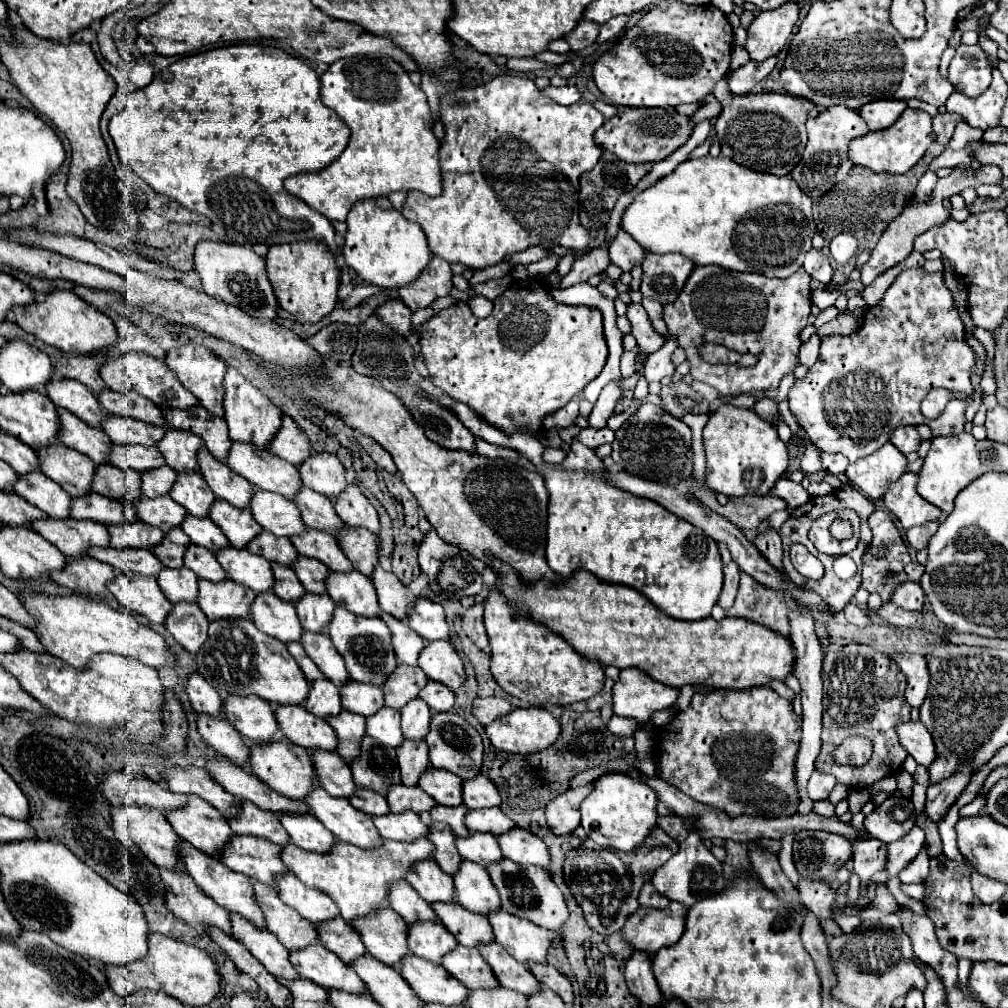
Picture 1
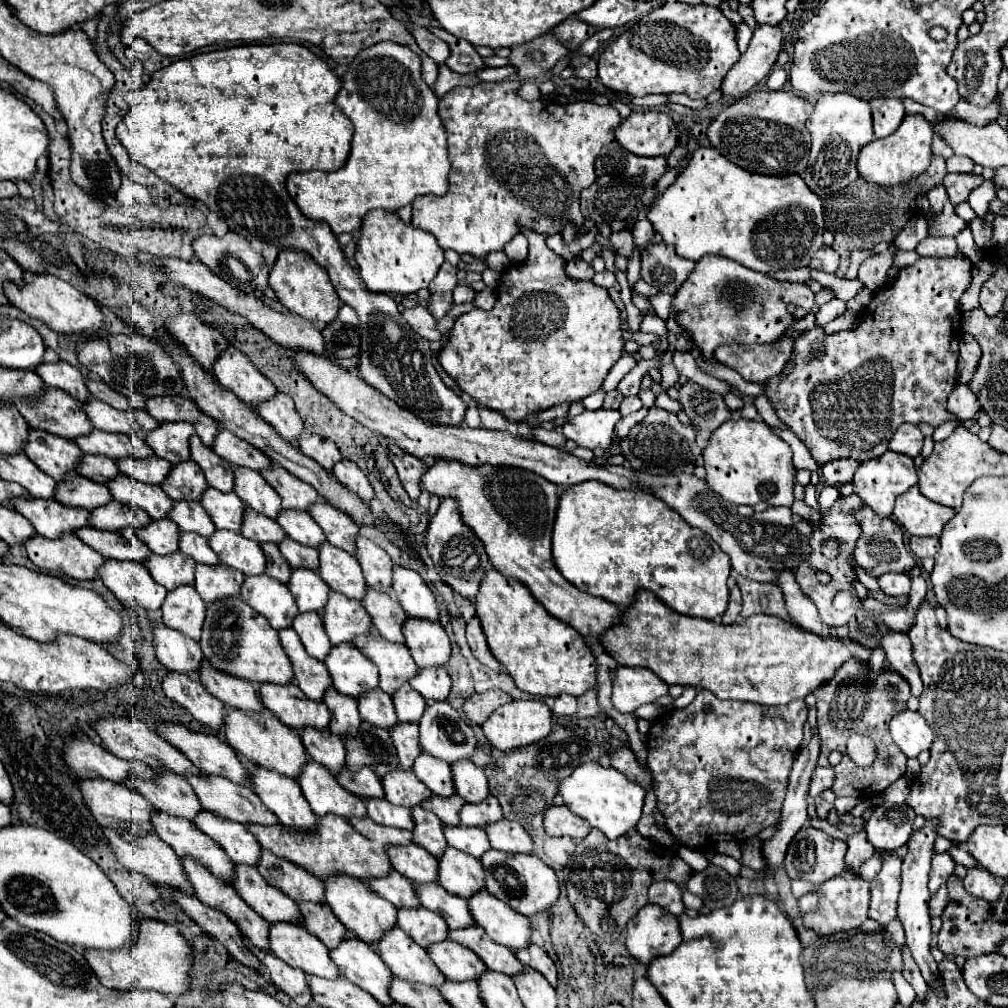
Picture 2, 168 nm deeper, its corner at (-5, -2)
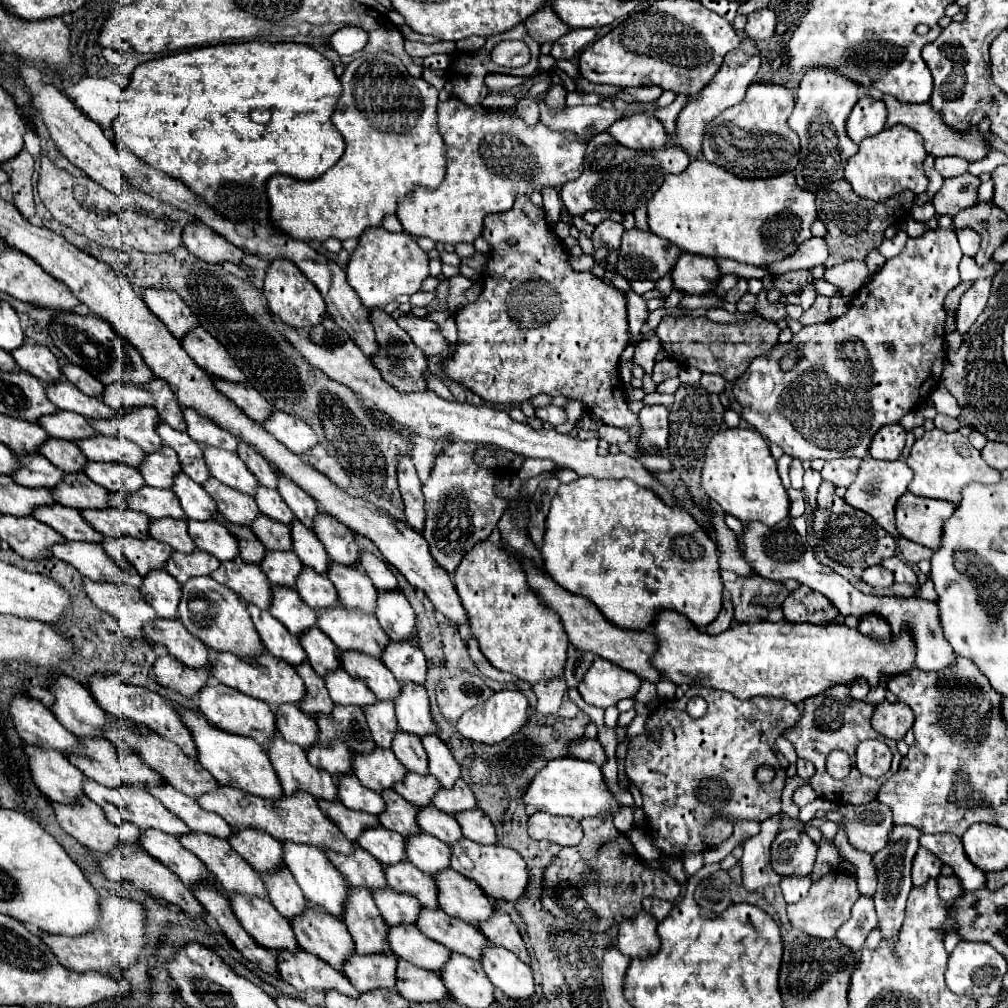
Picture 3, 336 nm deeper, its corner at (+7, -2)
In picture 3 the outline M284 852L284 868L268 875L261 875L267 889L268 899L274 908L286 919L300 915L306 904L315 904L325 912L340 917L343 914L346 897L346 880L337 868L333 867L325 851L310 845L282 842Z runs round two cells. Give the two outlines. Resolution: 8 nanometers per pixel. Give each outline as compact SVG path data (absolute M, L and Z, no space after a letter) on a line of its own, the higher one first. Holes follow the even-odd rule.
M293 841L282 842L284 852L284 868L291 871L293 879L297 881L299 887L308 900L308 903L319 906L325 912L340 917L343 914L346 897L346 880L337 868L333 867L325 851L310 845L294 843Z
M283 868L268 875L261 875L261 878L267 889L268 899L282 916L290 919L305 911L308 900L289 869Z

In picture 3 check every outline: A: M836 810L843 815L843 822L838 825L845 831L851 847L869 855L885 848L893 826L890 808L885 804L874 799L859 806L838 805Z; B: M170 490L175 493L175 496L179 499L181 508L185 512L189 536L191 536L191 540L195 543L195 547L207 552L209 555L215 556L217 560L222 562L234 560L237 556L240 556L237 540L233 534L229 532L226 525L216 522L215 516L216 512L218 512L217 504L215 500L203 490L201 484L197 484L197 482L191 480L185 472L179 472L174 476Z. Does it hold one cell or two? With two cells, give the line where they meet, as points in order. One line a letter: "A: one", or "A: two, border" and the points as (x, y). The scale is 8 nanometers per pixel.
A: one
B: two, border (214, 519), (200, 520), (187, 520)

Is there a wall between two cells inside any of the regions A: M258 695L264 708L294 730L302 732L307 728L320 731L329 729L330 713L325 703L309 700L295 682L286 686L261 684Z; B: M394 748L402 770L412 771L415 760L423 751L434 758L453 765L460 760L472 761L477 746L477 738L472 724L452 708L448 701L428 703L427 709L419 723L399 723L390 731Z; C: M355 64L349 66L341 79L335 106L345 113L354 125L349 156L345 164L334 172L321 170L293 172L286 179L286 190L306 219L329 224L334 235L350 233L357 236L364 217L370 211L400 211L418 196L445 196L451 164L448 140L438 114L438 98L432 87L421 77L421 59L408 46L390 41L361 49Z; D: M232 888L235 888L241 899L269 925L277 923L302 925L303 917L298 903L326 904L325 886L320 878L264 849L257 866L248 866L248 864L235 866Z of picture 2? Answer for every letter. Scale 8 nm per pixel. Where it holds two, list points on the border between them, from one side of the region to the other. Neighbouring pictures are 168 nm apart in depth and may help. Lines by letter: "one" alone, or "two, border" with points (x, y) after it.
A: one
B: two, border (418, 723), (417, 738), (424, 750)
C: one
D: two, border (256, 866), (258, 873), (269, 884), (278, 887), (297, 903)

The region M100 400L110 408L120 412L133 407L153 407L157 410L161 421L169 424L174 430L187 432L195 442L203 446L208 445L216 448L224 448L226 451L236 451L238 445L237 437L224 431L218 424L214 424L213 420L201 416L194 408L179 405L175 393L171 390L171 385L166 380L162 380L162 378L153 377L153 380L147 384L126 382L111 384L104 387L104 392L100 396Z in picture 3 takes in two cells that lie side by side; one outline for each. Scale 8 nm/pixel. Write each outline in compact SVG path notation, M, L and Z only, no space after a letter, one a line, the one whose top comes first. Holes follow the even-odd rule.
M153 377L147 384L114 383L104 387L100 400L110 408L122 412L133 407L153 407L161 421L179 432L186 430L183 412L171 385Z
M182 406L183 421L186 425L187 434L201 445L214 446L216 448L224 448L226 451L236 451L238 445L237 437L224 431L218 424L214 424L213 420L201 416L194 408Z

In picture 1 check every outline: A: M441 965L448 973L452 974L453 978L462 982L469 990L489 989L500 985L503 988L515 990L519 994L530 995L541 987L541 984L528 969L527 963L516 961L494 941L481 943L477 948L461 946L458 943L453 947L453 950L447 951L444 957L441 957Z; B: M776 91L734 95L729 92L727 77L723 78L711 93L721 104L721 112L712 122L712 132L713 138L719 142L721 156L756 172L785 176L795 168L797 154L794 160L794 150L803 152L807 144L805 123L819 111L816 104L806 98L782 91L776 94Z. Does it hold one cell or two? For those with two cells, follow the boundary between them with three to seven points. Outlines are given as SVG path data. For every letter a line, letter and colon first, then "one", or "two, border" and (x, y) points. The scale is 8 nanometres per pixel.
A: two, border (477, 948), (481, 957), (491, 968), (498, 984)
B: one

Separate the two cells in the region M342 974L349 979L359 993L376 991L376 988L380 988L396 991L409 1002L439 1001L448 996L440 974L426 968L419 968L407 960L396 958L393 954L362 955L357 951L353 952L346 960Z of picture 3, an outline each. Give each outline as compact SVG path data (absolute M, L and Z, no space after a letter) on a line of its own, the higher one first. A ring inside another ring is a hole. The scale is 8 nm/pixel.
M356 951L352 955L349 955L344 964L342 974L349 979L349 982L353 984L359 993L376 991L376 988L396 991L397 961L398 958L393 954L362 955Z
M398 958L396 992L409 1002L439 1001L448 996L440 974Z

